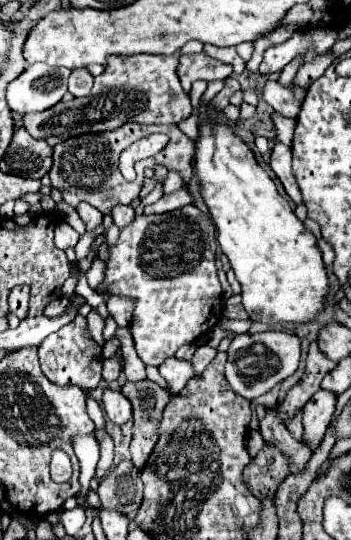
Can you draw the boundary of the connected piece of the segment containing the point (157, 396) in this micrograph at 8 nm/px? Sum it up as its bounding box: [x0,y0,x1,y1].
[121,381,169,469]

